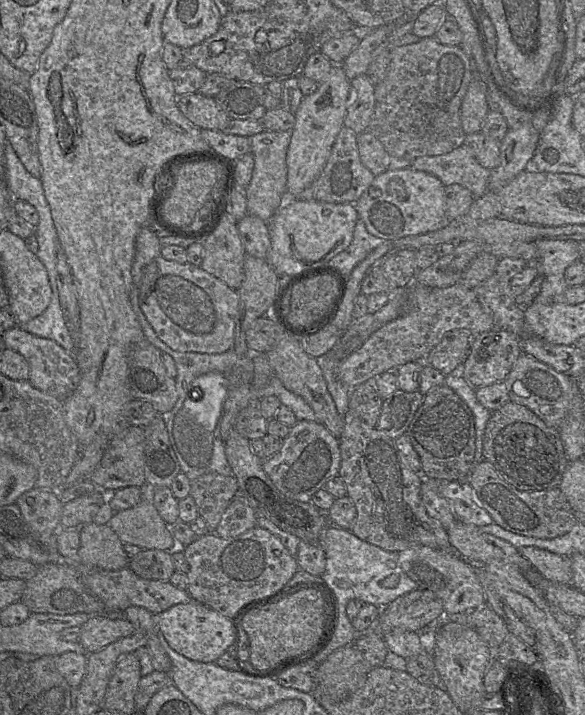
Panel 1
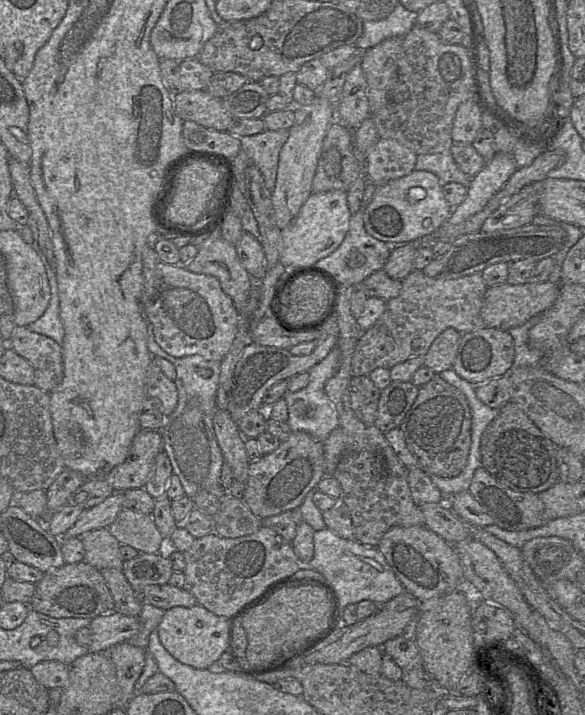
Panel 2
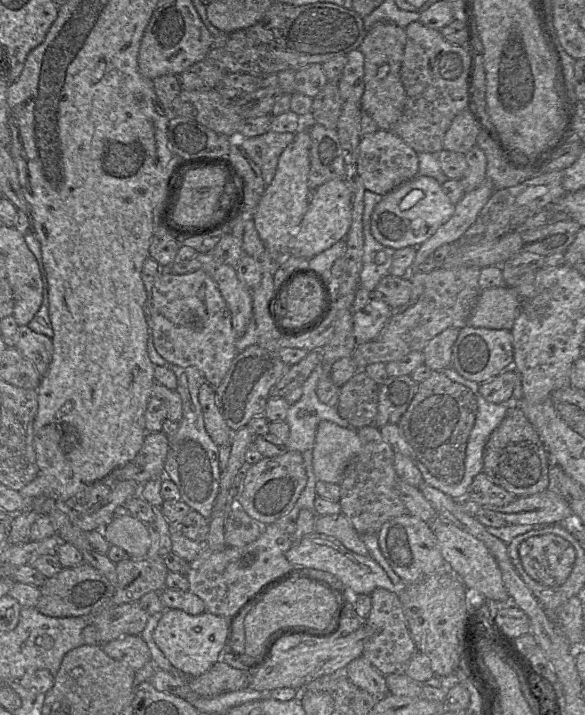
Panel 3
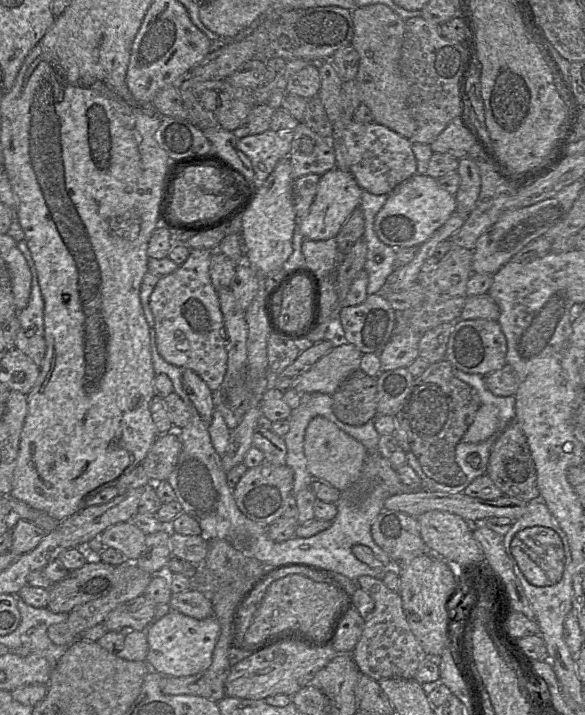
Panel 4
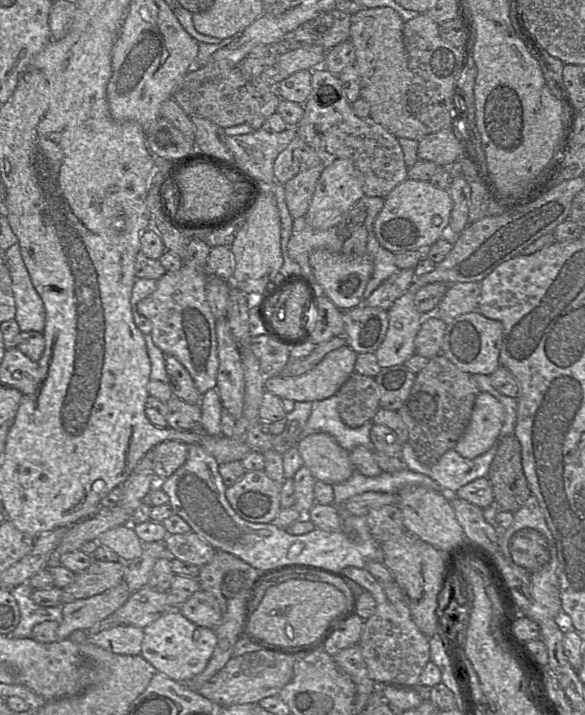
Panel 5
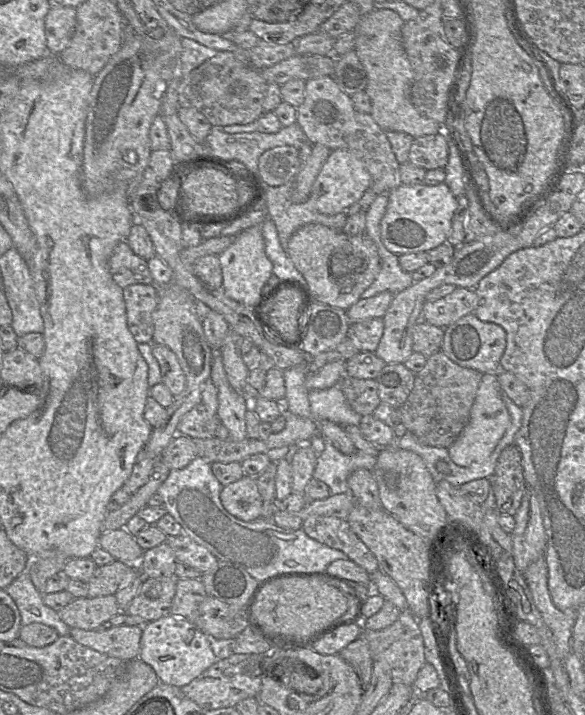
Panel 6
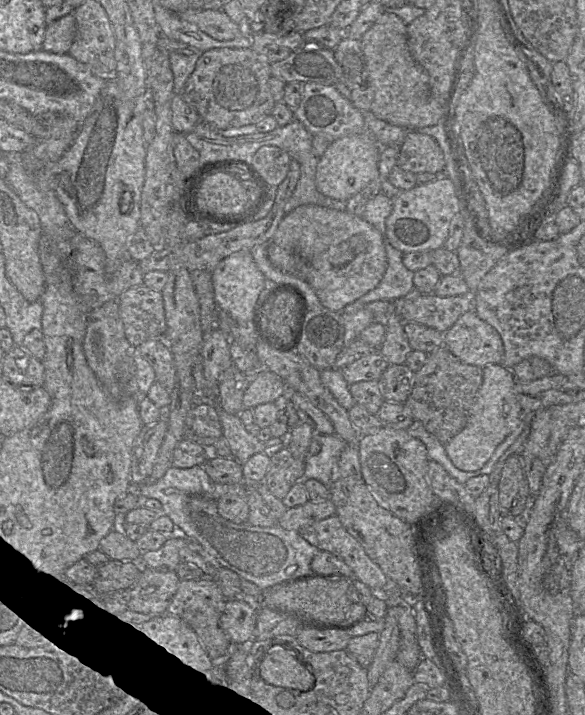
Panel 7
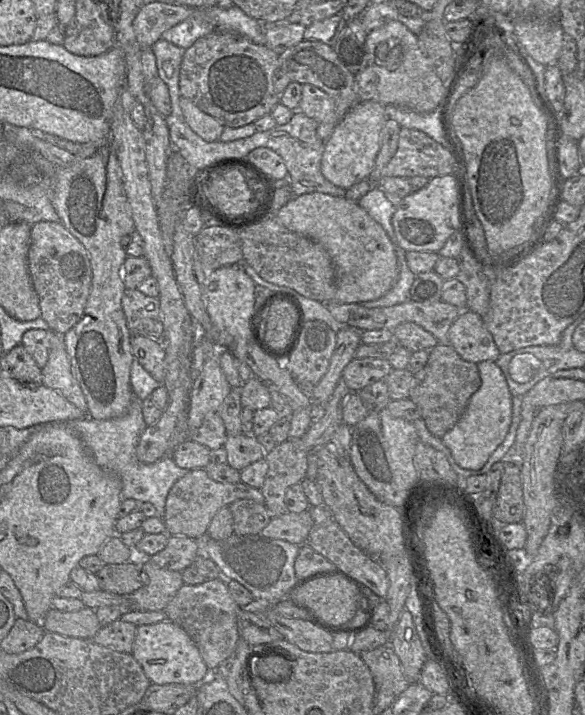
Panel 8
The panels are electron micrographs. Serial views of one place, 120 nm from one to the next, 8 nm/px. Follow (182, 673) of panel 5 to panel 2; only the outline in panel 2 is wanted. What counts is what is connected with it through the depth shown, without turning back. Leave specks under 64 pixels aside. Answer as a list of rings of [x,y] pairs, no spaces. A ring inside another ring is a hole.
[[[199,604],[166,610],[157,629],[163,647],[176,660],[196,669],[217,665],[220,656],[231,647],[228,617],[217,616]]]

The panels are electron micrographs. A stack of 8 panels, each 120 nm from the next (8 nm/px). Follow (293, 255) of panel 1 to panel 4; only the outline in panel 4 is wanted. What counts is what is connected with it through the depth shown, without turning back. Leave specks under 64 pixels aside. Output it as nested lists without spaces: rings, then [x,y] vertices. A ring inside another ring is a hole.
[[[335,167],[321,175],[316,195],[306,216],[299,219],[299,230],[304,238],[327,240],[335,238],[343,224],[360,207],[363,190],[349,171]]]

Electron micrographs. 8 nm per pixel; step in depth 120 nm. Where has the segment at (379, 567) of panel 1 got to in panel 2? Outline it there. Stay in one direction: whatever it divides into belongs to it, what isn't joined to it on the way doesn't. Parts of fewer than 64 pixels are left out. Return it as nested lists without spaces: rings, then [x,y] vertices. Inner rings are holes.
[[[311,490],[298,507],[302,520],[315,530],[313,558],[308,564],[302,565],[321,573],[332,585],[339,598],[341,616],[349,604],[371,600],[380,605],[406,591],[377,547],[362,544],[357,540],[344,539],[326,528],[322,517],[323,512],[313,502],[313,495],[317,490]]]

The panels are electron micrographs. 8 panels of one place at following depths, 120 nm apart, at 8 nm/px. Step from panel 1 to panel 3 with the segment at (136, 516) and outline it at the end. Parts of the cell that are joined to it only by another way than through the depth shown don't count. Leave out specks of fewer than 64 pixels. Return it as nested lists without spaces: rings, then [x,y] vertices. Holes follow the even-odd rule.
[[[127,512],[118,513],[102,532],[111,545],[122,548],[130,559],[145,558],[151,545],[148,525]]]

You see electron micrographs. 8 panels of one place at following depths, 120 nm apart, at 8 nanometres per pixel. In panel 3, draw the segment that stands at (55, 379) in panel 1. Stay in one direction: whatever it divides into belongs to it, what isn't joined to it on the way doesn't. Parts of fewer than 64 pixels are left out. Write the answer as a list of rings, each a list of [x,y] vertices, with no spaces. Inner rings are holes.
[[[18,326],[15,349],[30,360],[42,378],[52,360],[52,340],[40,333],[33,332],[27,326]]]

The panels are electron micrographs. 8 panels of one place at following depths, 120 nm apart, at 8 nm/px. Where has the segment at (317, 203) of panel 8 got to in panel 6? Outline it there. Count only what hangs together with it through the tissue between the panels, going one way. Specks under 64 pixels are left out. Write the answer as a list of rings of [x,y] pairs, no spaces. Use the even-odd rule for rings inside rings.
[[[309,223],[290,237],[287,255],[303,275],[316,302],[343,310],[357,303],[381,270],[381,258],[375,242],[366,234],[349,236],[320,223]]]

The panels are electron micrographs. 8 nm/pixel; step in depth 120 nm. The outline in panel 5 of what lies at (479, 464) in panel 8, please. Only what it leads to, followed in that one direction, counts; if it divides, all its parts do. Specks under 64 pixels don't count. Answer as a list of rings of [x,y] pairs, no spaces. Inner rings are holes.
[[[480,392],[470,422],[455,445],[455,451],[467,459],[484,454],[493,446],[504,421],[503,405],[491,394]]]

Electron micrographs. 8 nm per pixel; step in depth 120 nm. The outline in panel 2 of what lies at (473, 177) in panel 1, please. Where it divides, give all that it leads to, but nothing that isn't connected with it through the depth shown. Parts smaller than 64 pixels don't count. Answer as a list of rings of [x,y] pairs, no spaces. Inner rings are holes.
[[[449,151],[418,155],[415,170],[435,174],[442,185],[455,182],[467,187],[472,178],[458,168]]]

